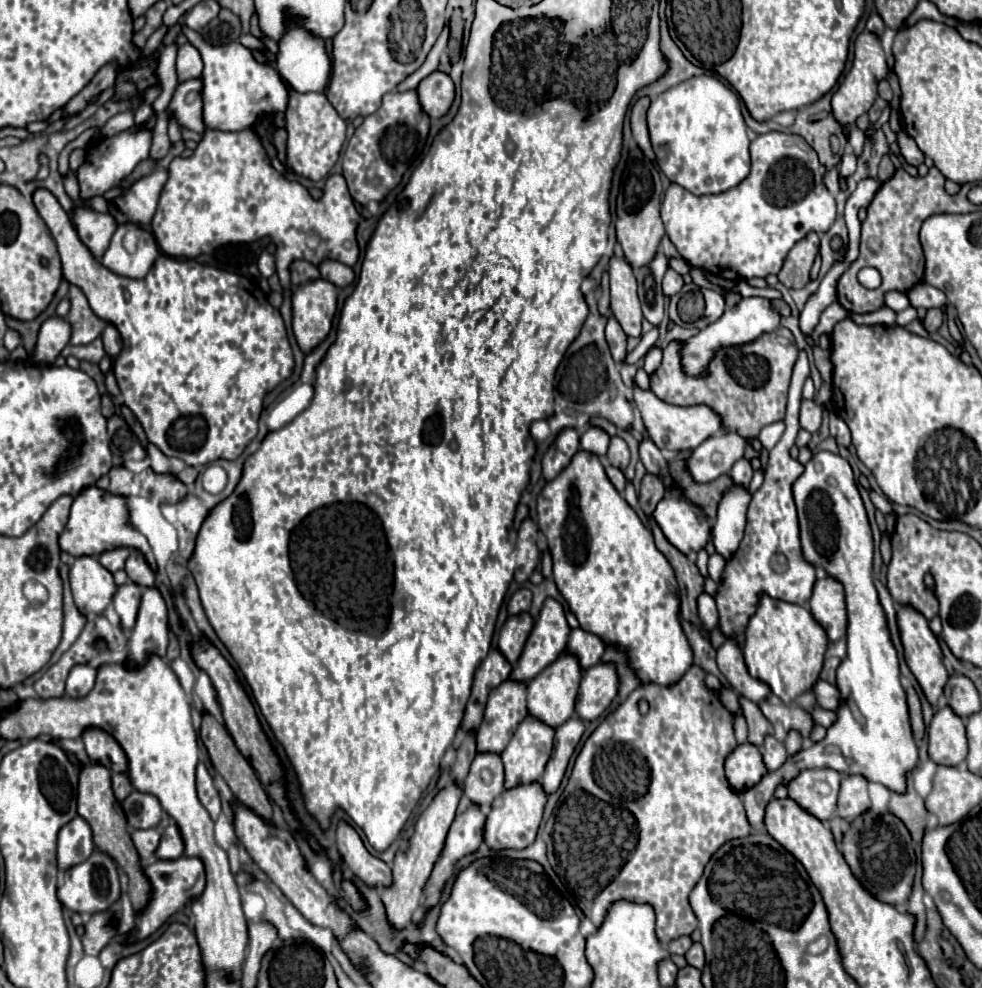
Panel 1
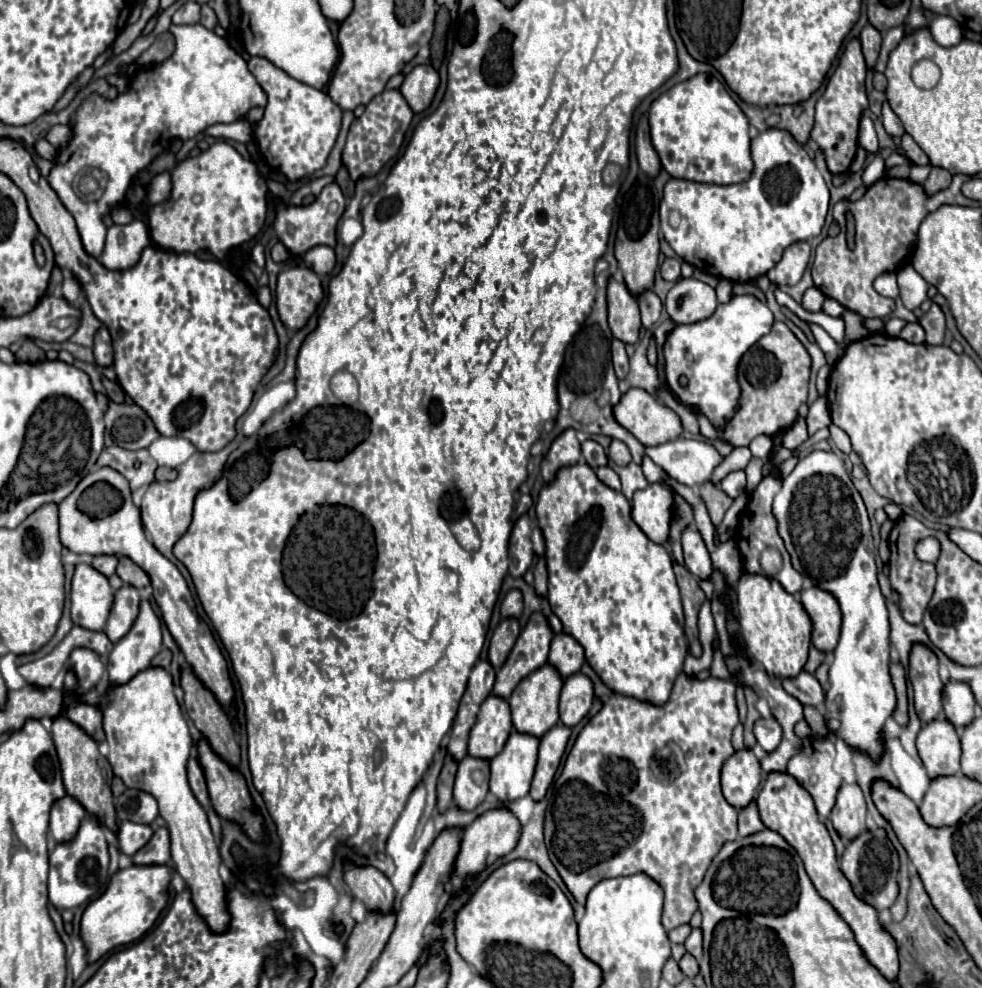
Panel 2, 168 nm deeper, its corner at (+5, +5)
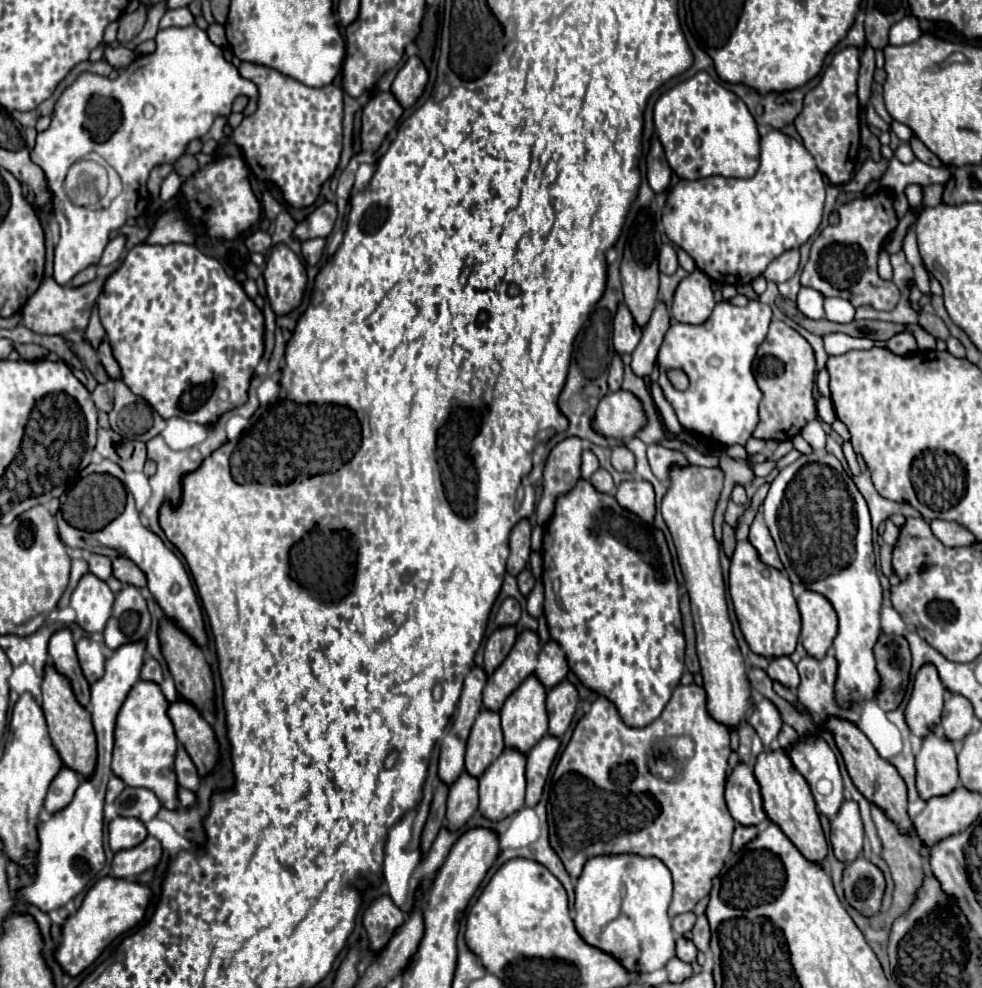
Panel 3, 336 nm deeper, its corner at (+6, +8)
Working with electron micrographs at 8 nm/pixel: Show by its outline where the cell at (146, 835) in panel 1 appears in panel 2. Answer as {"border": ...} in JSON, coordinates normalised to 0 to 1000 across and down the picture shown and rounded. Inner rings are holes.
{"border":[[[123,832],[121,840],[119,840],[119,852],[121,852],[121,860],[125,864],[135,866],[135,862],[140,862],[142,858],[146,858],[152,848],[156,846],[154,836],[150,834],[140,834],[140,832]]]}

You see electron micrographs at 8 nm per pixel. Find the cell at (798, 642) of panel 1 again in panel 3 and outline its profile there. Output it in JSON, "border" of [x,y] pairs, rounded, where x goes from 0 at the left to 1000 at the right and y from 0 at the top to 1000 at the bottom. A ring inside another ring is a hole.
{"border":[[[752,548],[743,568],[743,602],[756,643],[770,663],[780,667],[807,663],[815,645],[815,618],[800,582],[774,568],[764,548]],[[784,633],[790,633],[784,637]]]}

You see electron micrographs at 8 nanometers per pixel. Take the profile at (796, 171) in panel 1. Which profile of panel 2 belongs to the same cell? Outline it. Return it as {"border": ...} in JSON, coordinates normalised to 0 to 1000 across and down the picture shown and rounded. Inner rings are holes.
{"border":[[[783,130],[765,142],[765,158],[769,164],[767,176],[755,186],[712,186],[704,182],[683,180],[675,192],[675,204],[671,207],[672,231],[681,249],[698,265],[706,267],[718,277],[742,283],[742,285],[765,285],[781,277],[797,259],[797,253],[810,245],[834,239],[842,211],[844,211],[844,190],[832,172],[824,156],[808,144],[810,150],[801,148],[801,134],[793,130]],[[683,213],[693,217],[689,231],[681,229],[679,219]]]}

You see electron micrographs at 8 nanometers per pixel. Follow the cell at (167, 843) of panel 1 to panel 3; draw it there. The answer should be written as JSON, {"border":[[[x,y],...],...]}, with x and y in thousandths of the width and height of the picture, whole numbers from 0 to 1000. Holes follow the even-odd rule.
{"border":[[[151,845],[143,855],[116,865],[114,886],[116,888],[130,888],[130,890],[141,888],[149,880],[159,878],[163,873],[163,867],[165,867],[163,851],[155,845]],[[118,880],[124,884],[118,884]]]}

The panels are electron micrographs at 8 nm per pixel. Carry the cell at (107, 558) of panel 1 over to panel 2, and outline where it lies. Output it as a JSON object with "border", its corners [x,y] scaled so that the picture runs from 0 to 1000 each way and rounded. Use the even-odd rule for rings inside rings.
{"border":[[[95,563],[95,569],[93,573],[97,577],[101,577],[105,583],[113,583],[117,581],[117,573],[119,573],[119,565],[117,563]]]}

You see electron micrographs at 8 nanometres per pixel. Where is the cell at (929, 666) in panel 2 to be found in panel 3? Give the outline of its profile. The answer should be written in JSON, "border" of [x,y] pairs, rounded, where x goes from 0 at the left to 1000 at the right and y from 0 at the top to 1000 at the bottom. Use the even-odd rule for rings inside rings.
{"border":[[[939,673],[933,681],[929,705],[923,716],[923,732],[931,744],[941,746],[957,732],[959,707],[961,693],[955,685],[953,675]]]}

